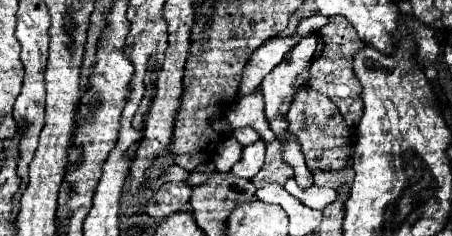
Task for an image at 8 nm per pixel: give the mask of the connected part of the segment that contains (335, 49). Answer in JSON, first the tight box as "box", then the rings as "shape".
{"box":[306,16,364,130],"shape":[[[330,16],[328,24],[322,30],[318,30],[316,38],[318,38],[318,46],[316,46],[314,58],[310,62],[310,76],[306,80],[306,86],[316,90],[318,94],[328,96],[338,106],[346,126],[350,130],[354,130],[362,118],[364,102],[360,96],[362,84],[358,82],[358,78],[352,70],[352,60],[354,60],[354,54],[364,48],[364,42],[358,38],[358,34],[350,26],[350,22],[346,22],[346,18],[342,18],[342,16]]]}

